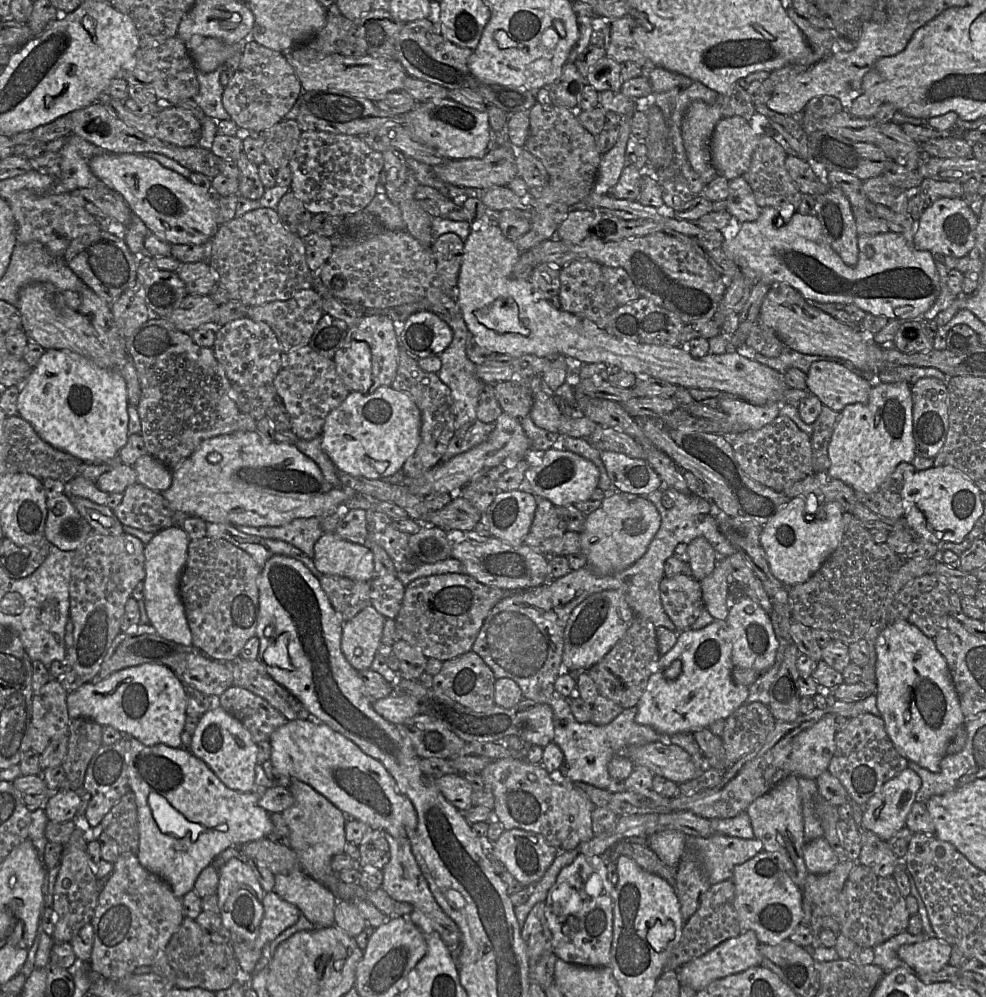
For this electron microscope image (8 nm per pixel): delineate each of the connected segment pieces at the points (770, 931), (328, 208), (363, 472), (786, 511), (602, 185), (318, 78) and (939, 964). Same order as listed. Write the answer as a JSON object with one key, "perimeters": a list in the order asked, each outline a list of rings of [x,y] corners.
{"perimeters":[[[[765,850],[736,865],[734,884],[735,909],[741,932],[753,931],[760,944],[775,945],[789,939],[804,917],[802,890],[787,874],[779,857]]],[[[302,131],[297,148],[289,161],[292,173],[290,191],[313,215],[327,213],[346,217],[364,211],[377,193],[383,171],[383,154],[373,150],[361,137],[321,131]]],[[[380,386],[371,394],[352,391],[327,416],[322,430],[322,449],[338,471],[356,477],[385,480],[401,473],[405,461],[415,452],[420,441],[421,412],[404,392],[390,386]]],[[[806,496],[790,498],[788,503],[763,525],[760,545],[773,575],[785,587],[809,580],[838,547],[843,536],[844,509],[838,502],[821,502],[816,515],[806,513]]],[[[623,116],[617,143],[602,155],[598,174],[592,192],[599,195],[610,194],[618,182],[623,168],[627,165],[626,146],[631,137],[629,116]]],[[[334,53],[318,56],[318,58],[309,62],[299,62],[293,55],[285,54],[304,92],[336,89],[376,102],[388,93],[402,90],[404,81],[408,76],[395,59],[376,57],[369,54],[359,58],[351,58]]],[[[937,937],[913,944],[902,945],[897,952],[899,959],[915,974],[938,972],[948,965],[952,946]]]]}

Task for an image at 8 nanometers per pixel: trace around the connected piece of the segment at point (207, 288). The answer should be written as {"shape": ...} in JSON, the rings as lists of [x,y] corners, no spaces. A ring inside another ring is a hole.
{"shape":[[[205,261],[181,263],[177,273],[190,295],[209,295],[218,283],[213,268]]]}

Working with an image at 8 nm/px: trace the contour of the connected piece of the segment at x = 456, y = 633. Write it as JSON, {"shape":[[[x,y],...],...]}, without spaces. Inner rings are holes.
{"shape":[[[465,573],[419,577],[405,588],[401,609],[394,619],[398,635],[427,658],[442,662],[453,659],[472,650],[492,608],[516,592],[485,585]]]}

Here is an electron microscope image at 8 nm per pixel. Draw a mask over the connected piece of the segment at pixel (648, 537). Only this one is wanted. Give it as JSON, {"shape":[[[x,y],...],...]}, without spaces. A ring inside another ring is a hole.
{"shape":[[[615,492],[611,496],[605,496],[599,508],[585,517],[580,532],[581,552],[588,565],[599,574],[611,575],[625,570],[646,553],[660,523],[658,510],[646,497],[627,500]]]}

